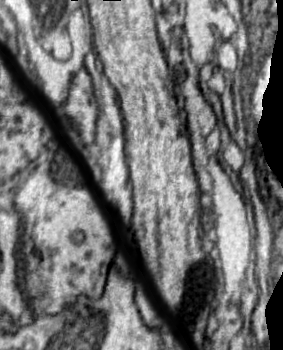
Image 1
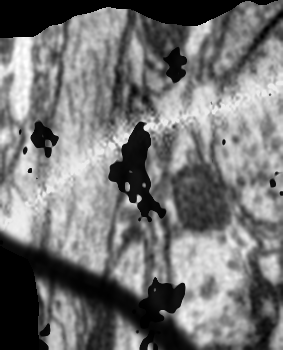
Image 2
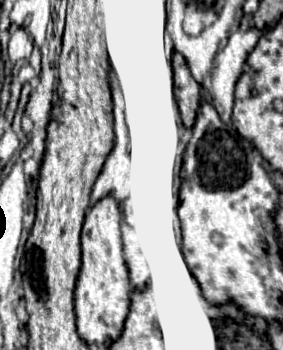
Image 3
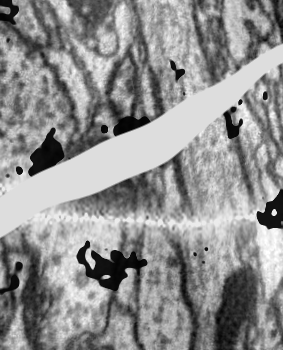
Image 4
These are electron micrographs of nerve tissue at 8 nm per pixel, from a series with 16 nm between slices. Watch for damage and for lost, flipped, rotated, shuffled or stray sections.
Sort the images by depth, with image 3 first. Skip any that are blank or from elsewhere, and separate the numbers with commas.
3, 1, 4, 2

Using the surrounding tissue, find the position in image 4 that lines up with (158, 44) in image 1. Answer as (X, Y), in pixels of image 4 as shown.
(196, 33)

